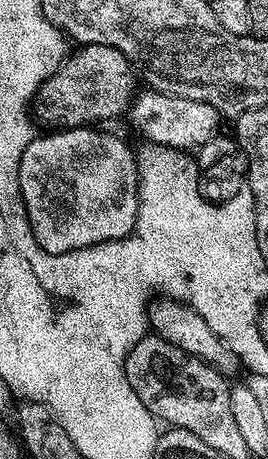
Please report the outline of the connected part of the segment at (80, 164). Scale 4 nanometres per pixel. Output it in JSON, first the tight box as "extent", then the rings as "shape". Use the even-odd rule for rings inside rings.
{"extent":[19,127,139,253],"shape":[[[63,127],[58,131],[47,131],[44,137],[32,136],[31,142],[25,147],[19,164],[19,186],[23,196],[23,206],[27,208],[27,218],[31,224],[33,235],[39,246],[49,253],[65,253],[68,249],[84,249],[102,241],[115,241],[118,237],[128,236],[134,230],[137,211],[139,210],[139,170],[137,157],[119,137],[111,133],[98,133],[95,127]]]}

